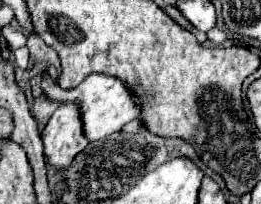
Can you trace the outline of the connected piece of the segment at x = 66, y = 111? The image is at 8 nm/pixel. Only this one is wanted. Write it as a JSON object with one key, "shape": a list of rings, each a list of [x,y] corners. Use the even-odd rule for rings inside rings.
{"shape":[[[58,106],[40,136],[46,162],[58,172],[66,170],[74,156],[88,146],[82,134],[82,120],[78,118],[78,106]]]}

